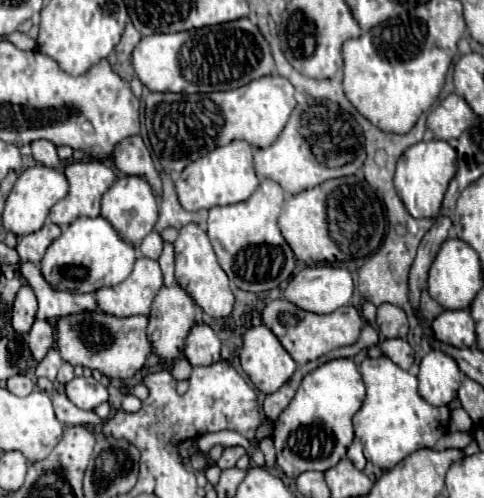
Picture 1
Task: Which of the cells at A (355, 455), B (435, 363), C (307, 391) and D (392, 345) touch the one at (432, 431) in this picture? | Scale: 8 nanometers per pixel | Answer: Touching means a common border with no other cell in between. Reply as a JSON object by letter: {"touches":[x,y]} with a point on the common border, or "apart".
{"A":{"touches":[362,449]},"B":{"touches":[423,397]},"C":{"touches":[365,393]},"D":{"touches":[395,363]}}

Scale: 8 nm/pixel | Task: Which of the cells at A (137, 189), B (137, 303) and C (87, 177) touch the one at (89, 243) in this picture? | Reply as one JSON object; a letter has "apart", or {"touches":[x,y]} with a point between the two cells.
{"A":{"touches":[117,232]},"B":{"touches":[120,281]},"C":{"touches":[80,217]}}

